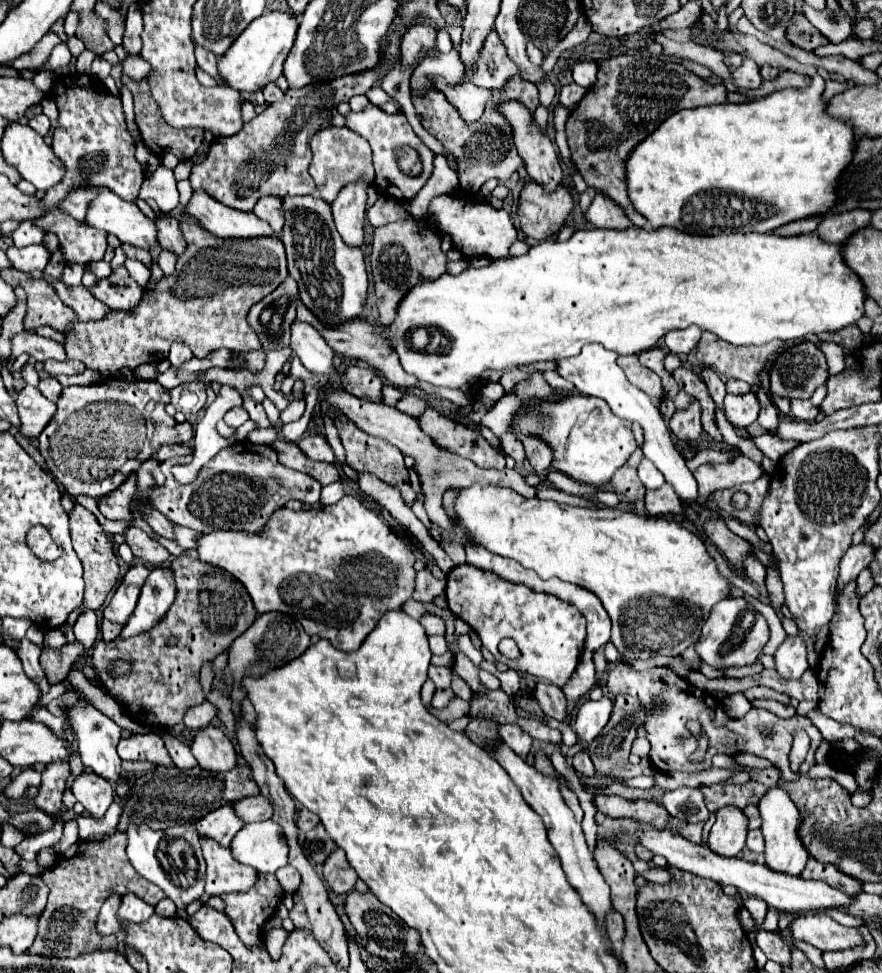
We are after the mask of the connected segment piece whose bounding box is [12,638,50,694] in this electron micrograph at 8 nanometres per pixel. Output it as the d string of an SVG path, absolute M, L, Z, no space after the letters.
M24 638L22 642L12 642L12 648L16 650L18 658L22 660L26 676L32 678L32 682L36 682L36 686L40 688L40 694L48 694L50 682L48 682L48 678L44 678L44 668L40 666L40 654L42 654L44 646L36 646L36 644L28 642L28 638Z

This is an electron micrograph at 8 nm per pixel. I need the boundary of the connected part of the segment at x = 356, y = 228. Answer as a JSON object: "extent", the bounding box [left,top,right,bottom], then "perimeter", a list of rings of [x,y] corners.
{"extent":[332,182,372,246],"perimeter":[[[352,182],[340,190],[332,202],[332,214],[336,230],[350,246],[360,246],[364,242],[364,218],[366,218],[366,190],[372,182]]]}

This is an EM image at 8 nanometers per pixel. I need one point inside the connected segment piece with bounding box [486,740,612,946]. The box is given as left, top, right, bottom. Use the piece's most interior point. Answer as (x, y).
(541, 793)

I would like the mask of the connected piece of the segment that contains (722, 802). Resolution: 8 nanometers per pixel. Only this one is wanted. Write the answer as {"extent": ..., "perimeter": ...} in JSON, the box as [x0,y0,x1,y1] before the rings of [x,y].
{"extent":[700,780,766,812],"perimeter":[[[730,780],[718,782],[716,788],[700,788],[704,794],[706,806],[710,812],[716,812],[728,804],[734,804],[738,808],[746,808],[748,804],[758,804],[758,800],[764,796],[766,786],[758,782],[746,782],[746,784],[732,784]]]}

